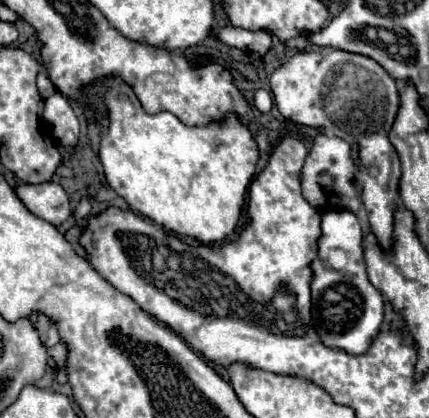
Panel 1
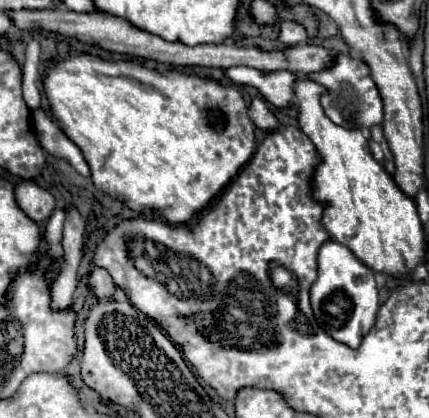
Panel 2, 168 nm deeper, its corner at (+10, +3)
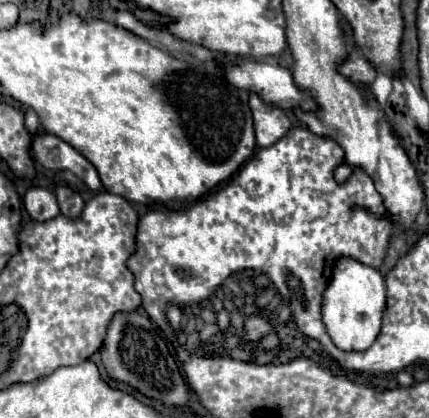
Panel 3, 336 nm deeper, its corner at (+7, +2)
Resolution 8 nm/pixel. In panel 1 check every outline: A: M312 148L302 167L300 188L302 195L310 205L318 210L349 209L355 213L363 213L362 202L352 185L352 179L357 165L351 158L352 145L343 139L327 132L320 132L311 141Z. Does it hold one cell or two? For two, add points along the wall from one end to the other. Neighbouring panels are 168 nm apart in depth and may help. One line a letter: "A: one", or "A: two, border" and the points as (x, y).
A: one

